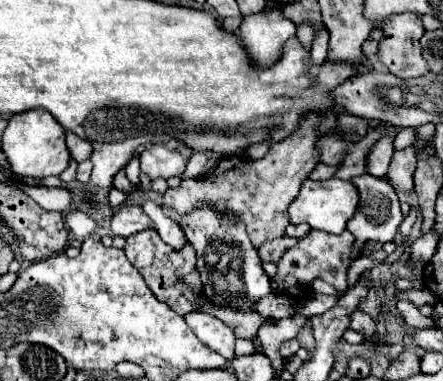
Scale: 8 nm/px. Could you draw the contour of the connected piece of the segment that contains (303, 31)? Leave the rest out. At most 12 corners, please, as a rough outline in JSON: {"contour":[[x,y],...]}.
{"contour":[[306,23],[297,27],[296,36],[310,50],[313,29]]}

